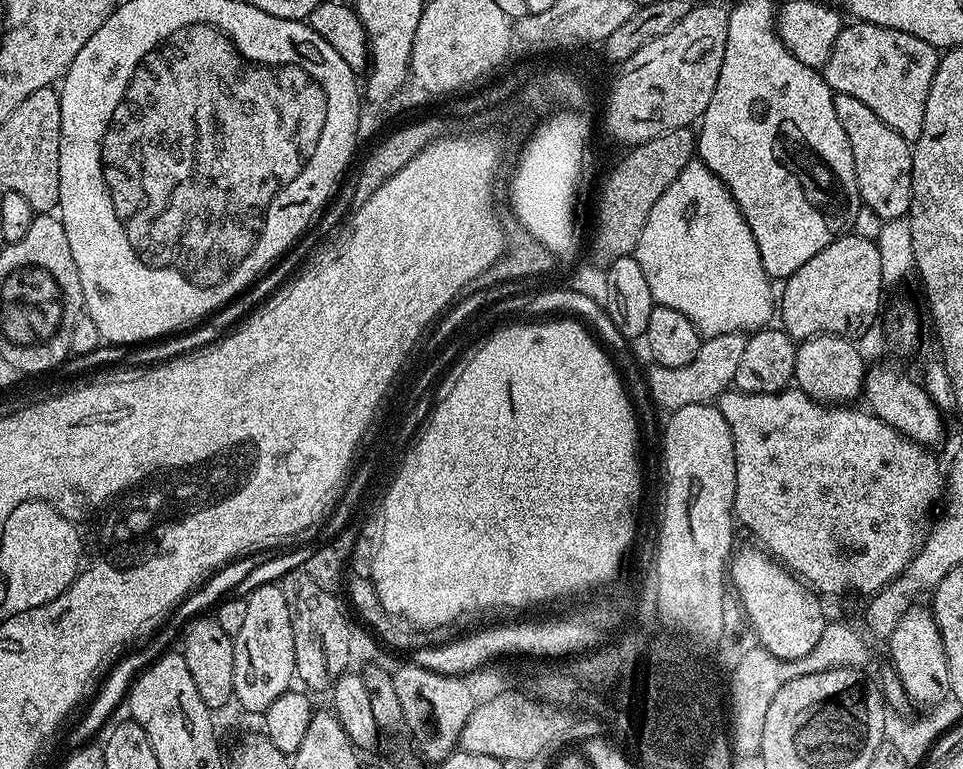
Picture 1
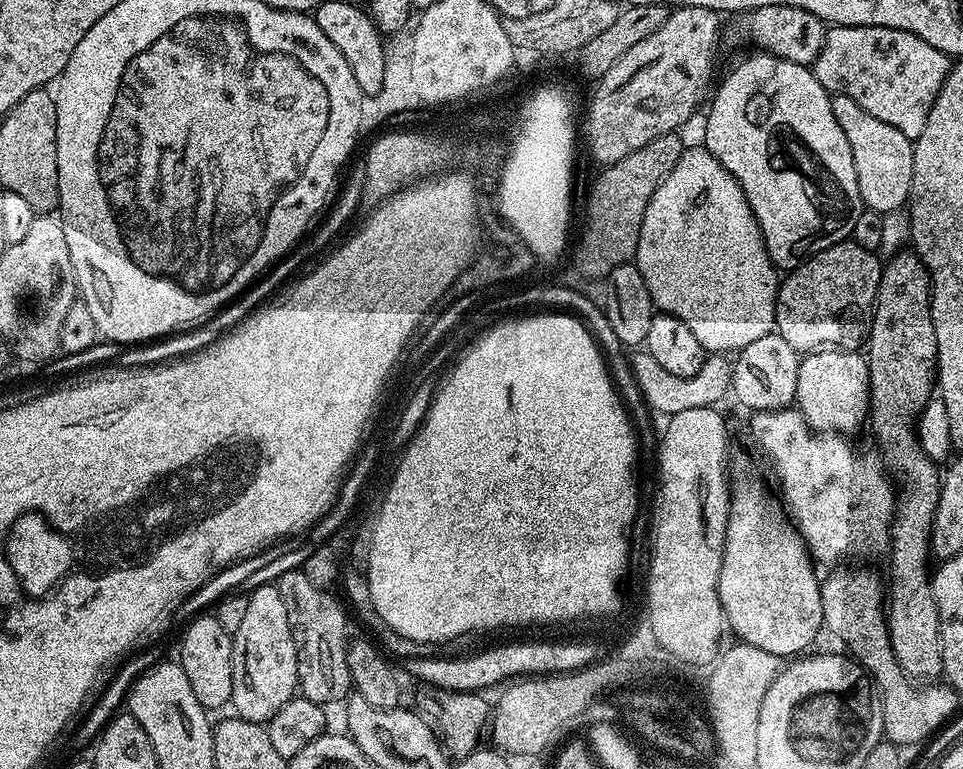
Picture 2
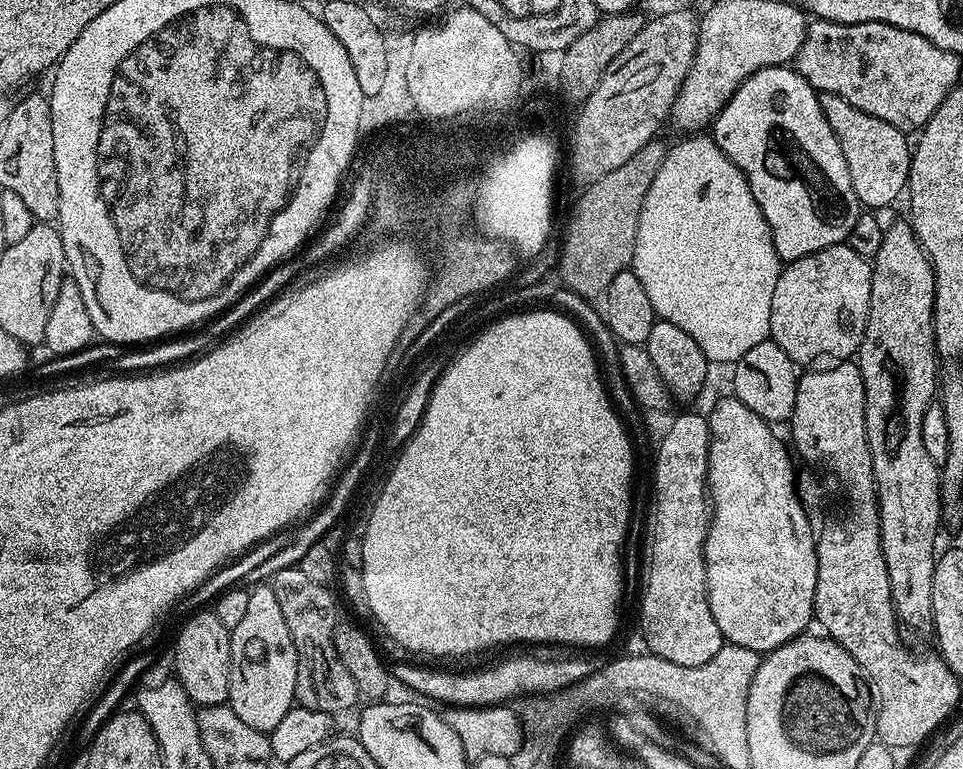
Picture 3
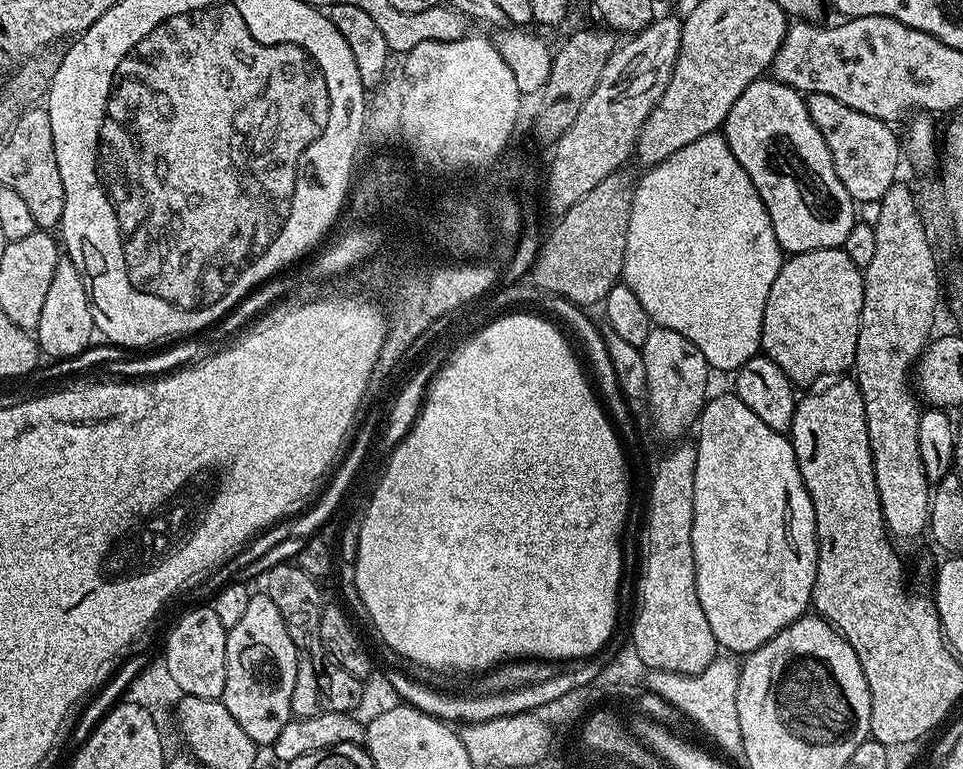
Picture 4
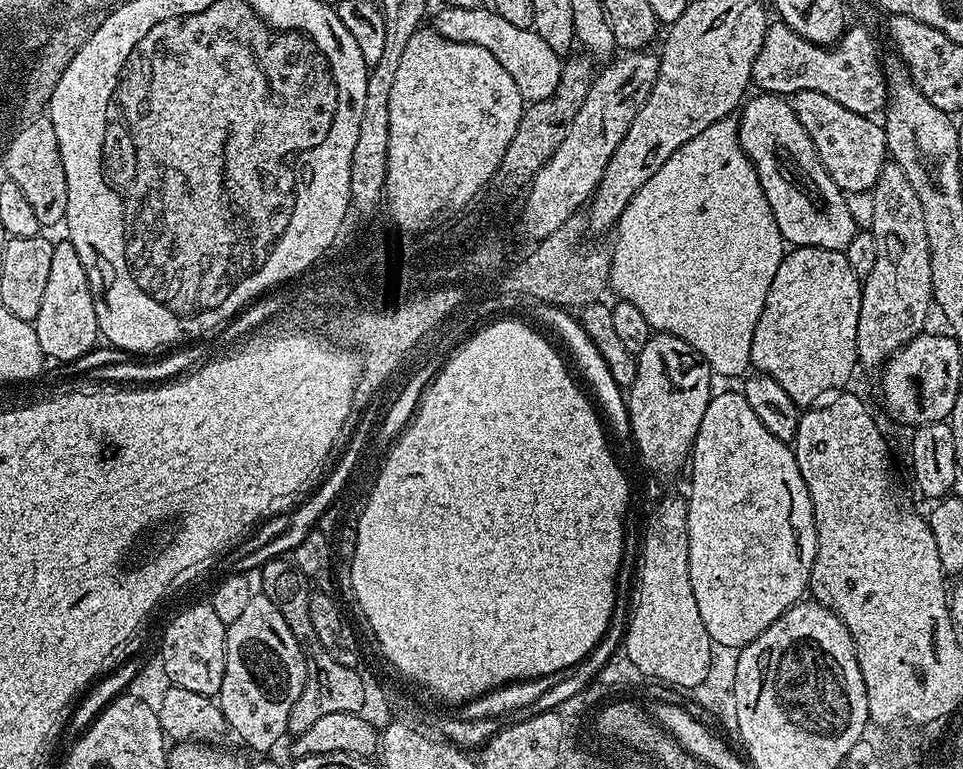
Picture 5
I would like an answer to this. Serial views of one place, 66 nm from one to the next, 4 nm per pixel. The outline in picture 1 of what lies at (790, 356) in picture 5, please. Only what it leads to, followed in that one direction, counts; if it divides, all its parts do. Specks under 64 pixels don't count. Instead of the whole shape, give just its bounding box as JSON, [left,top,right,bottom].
[778,234,886,342]

